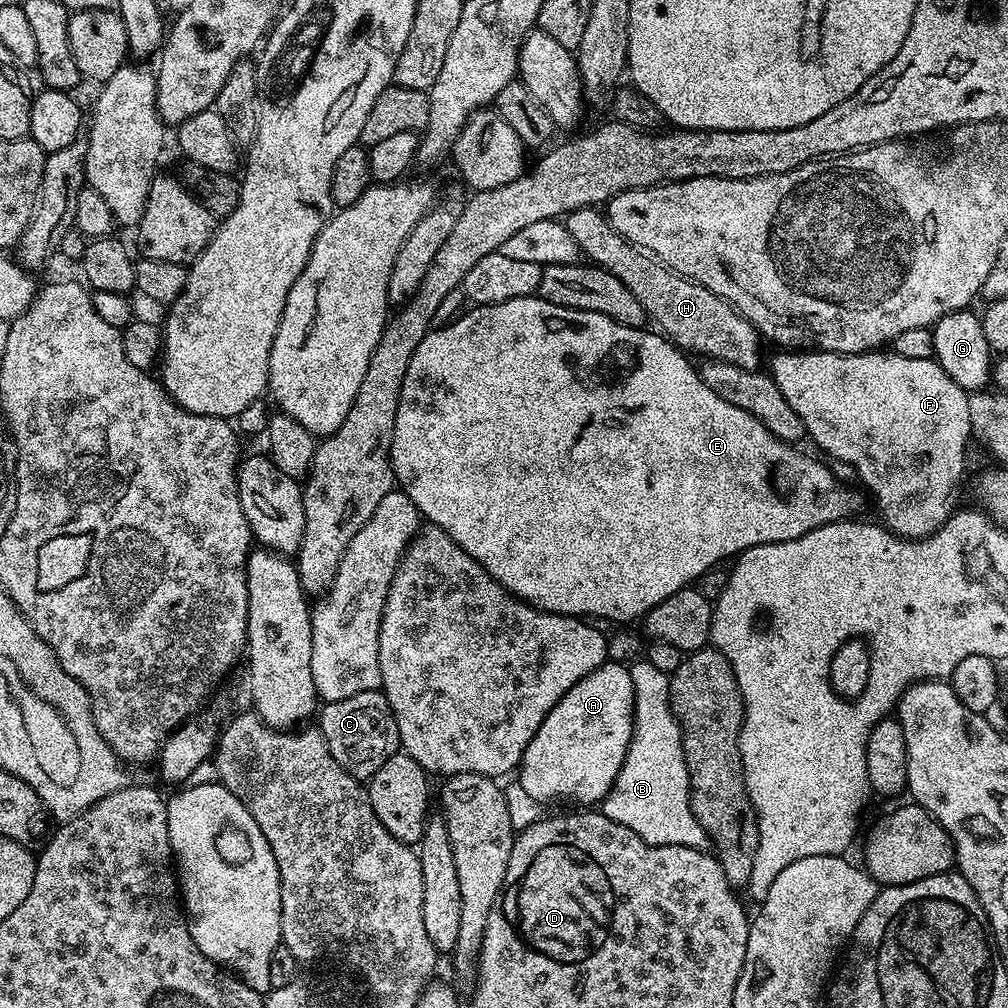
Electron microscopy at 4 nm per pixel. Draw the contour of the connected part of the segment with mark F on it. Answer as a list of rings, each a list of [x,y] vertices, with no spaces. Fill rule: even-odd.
[[[780,350],[772,360],[770,375],[772,381],[782,390],[782,398],[790,402],[790,407],[798,418],[802,418],[807,439],[813,440],[822,451],[828,456],[833,456],[836,460],[841,460],[844,464],[852,464],[856,471],[856,476],[868,487],[870,495],[876,499],[876,508],[880,511],[879,519],[883,527],[893,532],[896,536],[903,536],[905,539],[920,540],[923,536],[931,536],[948,521],[953,515],[956,487],[960,484],[960,479],[964,476],[964,451],[968,448],[968,440],[972,436],[970,426],[970,402],[969,393],[965,392],[935,358],[902,358],[897,352],[891,350],[877,350],[875,352],[859,352],[858,354],[838,354],[837,352],[822,352],[819,350]]]

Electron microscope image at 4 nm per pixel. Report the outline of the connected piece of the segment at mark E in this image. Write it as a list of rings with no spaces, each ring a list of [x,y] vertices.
[[[538,294],[523,296],[522,298],[510,298],[510,302],[469,307],[467,311],[457,315],[451,322],[433,327],[426,334],[426,338],[422,338],[422,342],[418,342],[418,350],[414,350],[414,358],[410,358],[410,366],[406,366],[406,378],[402,378],[398,414],[394,422],[394,438],[392,439],[392,455],[390,457],[392,475],[399,491],[407,494],[410,502],[414,502],[414,506],[427,523],[434,525],[435,528],[441,528],[453,542],[462,546],[462,550],[466,550],[466,554],[470,554],[470,558],[474,558],[474,562],[482,565],[491,574],[493,580],[497,580],[510,596],[525,600],[527,604],[533,604],[534,607],[541,608],[543,612],[595,618],[597,621],[636,619],[639,621],[647,616],[651,608],[658,606],[658,602],[670,598],[670,594],[674,594],[678,590],[689,587],[703,572],[710,571],[715,564],[720,564],[723,560],[731,561],[747,548],[802,538],[802,534],[810,534],[810,530],[814,530],[818,526],[826,526],[857,515],[856,507],[860,504],[859,498],[846,485],[839,484],[835,474],[830,472],[826,465],[819,464],[812,456],[803,456],[799,452],[801,450],[799,447],[787,444],[786,441],[770,434],[770,430],[766,430],[766,426],[762,426],[762,422],[758,422],[758,418],[754,418],[754,414],[746,414],[746,410],[742,410],[742,406],[734,406],[734,402],[726,402],[726,398],[718,398],[718,394],[714,394],[714,390],[710,390],[710,386],[706,386],[697,365],[695,363],[692,365],[687,360],[689,357],[681,349],[677,348],[667,336],[659,331],[648,331],[644,328],[622,326],[602,314],[574,310],[566,306],[554,306],[554,302],[546,302]]]

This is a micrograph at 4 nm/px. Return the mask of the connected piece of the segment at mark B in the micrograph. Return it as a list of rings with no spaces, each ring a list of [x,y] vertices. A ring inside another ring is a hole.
[[[647,658],[637,659],[628,668],[628,673],[630,682],[634,682],[634,694],[636,695],[634,698],[634,730],[626,754],[626,762],[622,762],[622,770],[614,782],[614,786],[602,801],[603,814],[606,818],[634,830],[634,834],[638,834],[638,838],[642,838],[648,844],[707,849],[710,844],[708,835],[706,830],[702,830],[698,818],[694,818],[694,810],[690,806],[686,754],[682,746],[680,724],[676,721],[676,715],[672,709],[672,696],[668,685],[669,673],[650,666]]]

